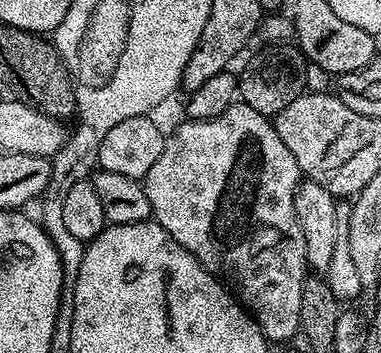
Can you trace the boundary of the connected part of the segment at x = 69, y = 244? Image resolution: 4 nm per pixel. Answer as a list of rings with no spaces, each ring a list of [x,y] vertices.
[[[92,131],[83,133],[83,136],[75,135],[75,133],[70,134],[66,142],[61,145],[59,152],[50,156],[51,176],[49,177],[49,185],[37,198],[29,201],[25,208],[25,214],[34,223],[41,225],[43,232],[53,241],[63,266],[63,282],[67,285],[74,284],[75,278],[79,276],[79,266],[83,260],[85,245],[80,239],[73,237],[73,233],[69,233],[69,228],[65,226],[61,205],[65,201],[65,193],[69,193],[69,189],[73,189],[73,185],[77,185],[77,181],[87,179],[96,170],[102,140],[102,135]]]

